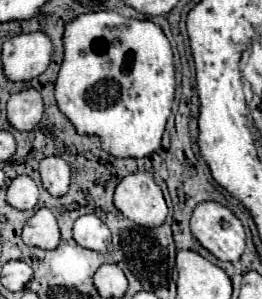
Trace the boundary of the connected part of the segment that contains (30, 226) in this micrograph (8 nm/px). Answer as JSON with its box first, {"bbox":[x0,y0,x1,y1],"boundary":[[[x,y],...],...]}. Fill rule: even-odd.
{"bbox":[22,209,60,249],"boundary":[[[38,209],[24,225],[22,241],[40,249],[54,249],[60,243],[56,217],[48,209]]]}

